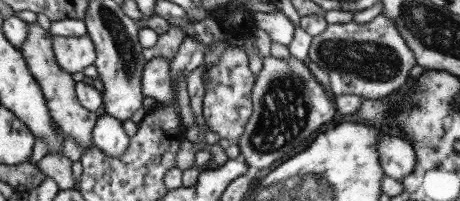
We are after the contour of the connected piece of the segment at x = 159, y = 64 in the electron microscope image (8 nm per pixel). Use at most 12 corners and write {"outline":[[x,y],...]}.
{"outline":[[155,56],[142,69],[143,98],[174,99],[167,58]]}

